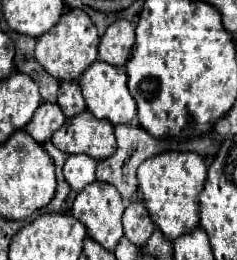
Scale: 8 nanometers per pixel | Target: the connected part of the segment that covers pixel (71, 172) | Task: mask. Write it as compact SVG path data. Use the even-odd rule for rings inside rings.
M68 155L64 163L64 177L72 191L82 191L88 183L92 183L96 177L96 159L88 155Z

